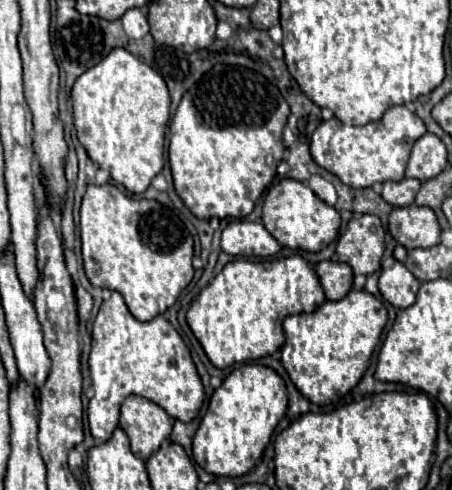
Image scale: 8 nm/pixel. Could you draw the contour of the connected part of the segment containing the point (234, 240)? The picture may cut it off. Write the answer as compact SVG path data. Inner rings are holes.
M231 221L221 235L221 249L237 257L269 257L281 245L259 221Z

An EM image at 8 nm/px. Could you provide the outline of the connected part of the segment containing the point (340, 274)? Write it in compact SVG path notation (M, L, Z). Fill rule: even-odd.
M321 261L315 271L325 289L325 297L331 301L343 299L353 287L353 269L347 263Z

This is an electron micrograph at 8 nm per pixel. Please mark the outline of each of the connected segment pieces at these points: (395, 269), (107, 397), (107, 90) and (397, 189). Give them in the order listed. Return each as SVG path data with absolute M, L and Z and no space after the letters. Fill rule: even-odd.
M397 261L393 267L381 271L379 291L393 307L407 309L409 305L413 305L417 289L419 281L403 263Z
M113 291L99 309L93 325L93 339L95 343L89 357L93 397L89 401L87 419L95 439L103 443L111 437L119 423L119 407L127 395L147 397L173 419L185 423L197 417L203 403L203 383L185 341L163 315L145 323L137 321L129 313L123 295Z
M115 47L99 65L87 69L73 89L73 115L77 127L77 139L87 149L87 155L97 163L101 169L107 169L111 177L121 183L131 193L143 193L151 179L163 169L163 143L165 143L165 129L169 121L169 91L163 77L153 71L141 57L129 53L123 47Z
M403 179L403 181L385 181L383 183L383 199L395 207L405 207L415 201L415 195L421 187L419 179Z

